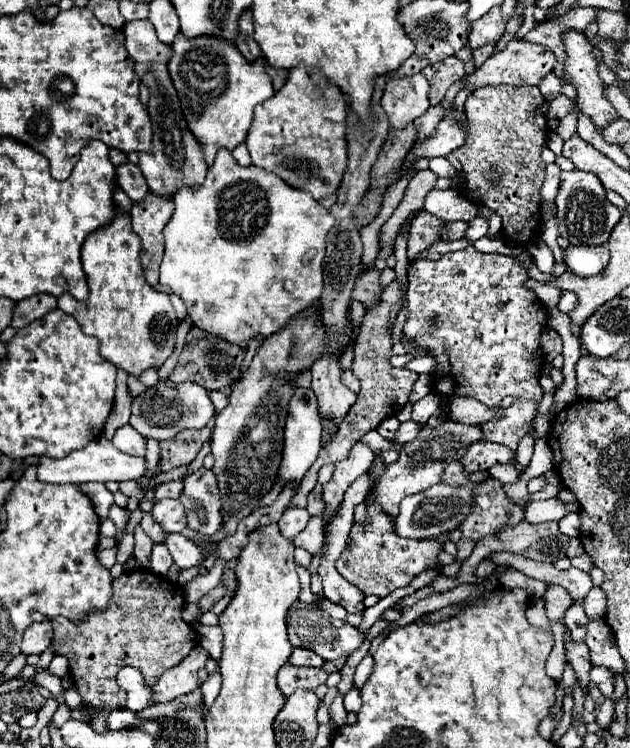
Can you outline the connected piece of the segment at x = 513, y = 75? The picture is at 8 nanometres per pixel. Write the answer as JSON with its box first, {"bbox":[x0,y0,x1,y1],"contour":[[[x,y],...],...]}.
{"bbox":[467,40,557,88],"contour":[[[513,40],[509,42],[509,46],[503,52],[493,54],[481,68],[477,68],[469,80],[467,80],[467,88],[479,88],[479,86],[497,86],[497,84],[509,84],[509,86],[523,86],[525,82],[529,82],[531,86],[539,86],[539,82],[555,68],[557,60],[555,54],[547,48],[547,46],[537,46],[533,42],[525,42],[525,40]]]}

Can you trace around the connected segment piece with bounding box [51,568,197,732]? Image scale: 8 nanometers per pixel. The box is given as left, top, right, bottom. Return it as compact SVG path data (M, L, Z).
M131 570L113 580L113 600L105 612L89 616L87 622L73 626L65 618L53 618L53 654L61 654L69 660L69 670L83 704L103 706L103 714L97 714L89 724L99 732L105 732L105 718L111 710L125 704L125 692L117 686L115 676L121 668L137 668L149 686L159 677L177 666L195 646L197 634L181 620L181 610L185 606L183 590L177 584L161 580L149 570Z

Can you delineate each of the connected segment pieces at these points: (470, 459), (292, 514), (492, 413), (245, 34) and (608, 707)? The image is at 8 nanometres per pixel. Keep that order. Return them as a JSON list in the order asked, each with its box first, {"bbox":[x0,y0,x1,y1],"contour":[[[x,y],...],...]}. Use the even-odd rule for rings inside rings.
[{"bbox":[461,442,515,472],"contour":[[[473,442],[465,456],[461,458],[461,466],[465,472],[479,472],[479,470],[489,470],[493,464],[503,464],[511,462],[515,458],[515,452],[493,442]]]},{"bbox":[279,508,311,542],"contour":[[[287,508],[285,514],[283,514],[283,518],[279,520],[279,530],[281,530],[281,534],[283,534],[289,542],[293,542],[293,538],[307,526],[309,518],[311,518],[311,516],[309,516],[307,510]]]},{"bbox":[447,398,499,424],"contour":[[[455,398],[449,408],[447,414],[451,420],[459,420],[465,424],[481,424],[481,422],[489,422],[497,416],[499,410],[491,410],[487,406],[483,406],[477,400],[469,400],[469,398]]]},{"bbox":[237,10,261,62],"contour":[[[245,10],[239,20],[239,36],[237,36],[237,48],[245,56],[247,62],[255,62],[261,58],[261,48],[253,40],[253,20],[251,20],[251,10]]]},{"bbox":[589,684,613,728],"contour":[[[589,684],[589,694],[595,702],[595,716],[597,716],[597,724],[601,728],[609,728],[611,720],[613,720],[613,700],[605,698],[599,688],[595,684]]]}]

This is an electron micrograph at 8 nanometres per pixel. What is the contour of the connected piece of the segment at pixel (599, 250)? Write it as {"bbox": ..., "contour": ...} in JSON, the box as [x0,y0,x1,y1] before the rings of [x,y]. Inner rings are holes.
{"bbox":[563,246,609,276],"contour":[[[569,246],[563,250],[563,260],[575,276],[595,276],[609,262],[607,246]]]}

